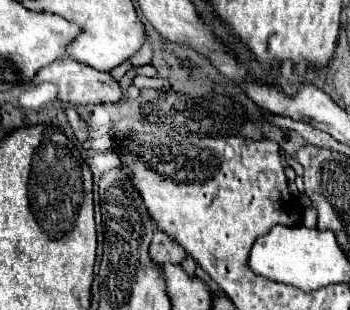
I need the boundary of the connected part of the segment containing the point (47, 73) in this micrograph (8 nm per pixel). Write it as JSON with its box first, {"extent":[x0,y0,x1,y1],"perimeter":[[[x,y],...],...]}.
{"extent":[33,56,123,104],"perimeter":[[[67,56],[63,60],[55,60],[53,64],[45,66],[33,78],[33,84],[39,84],[39,82],[53,82],[53,84],[57,84],[57,98],[61,102],[69,102],[69,104],[97,104],[101,100],[115,104],[123,96],[119,80],[115,80],[109,72],[99,72],[95,68],[89,68],[89,66],[81,64],[79,60],[73,60],[71,56]]]}

